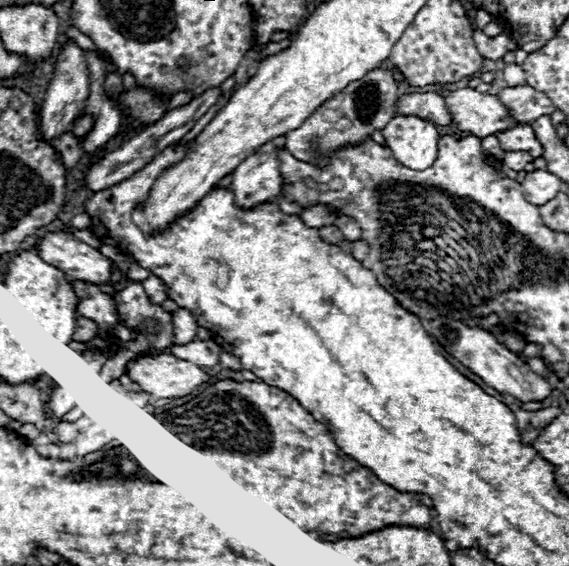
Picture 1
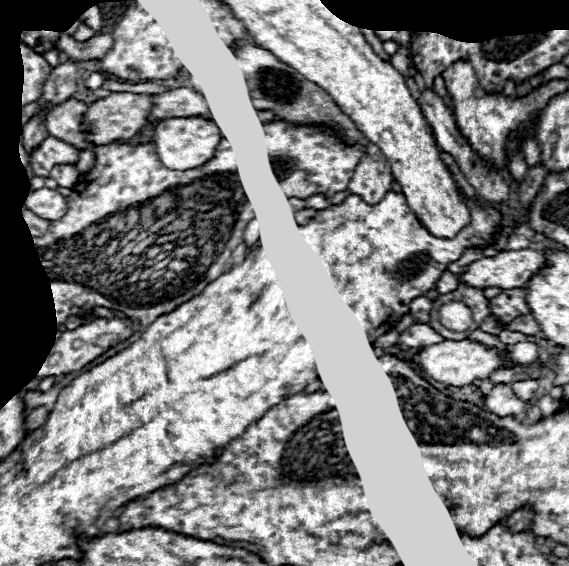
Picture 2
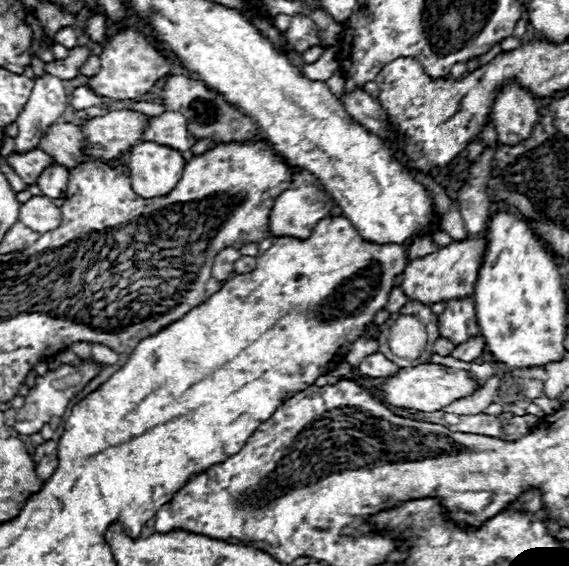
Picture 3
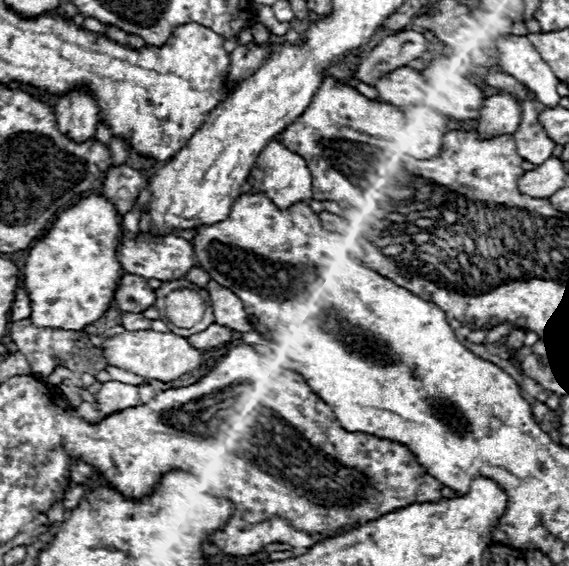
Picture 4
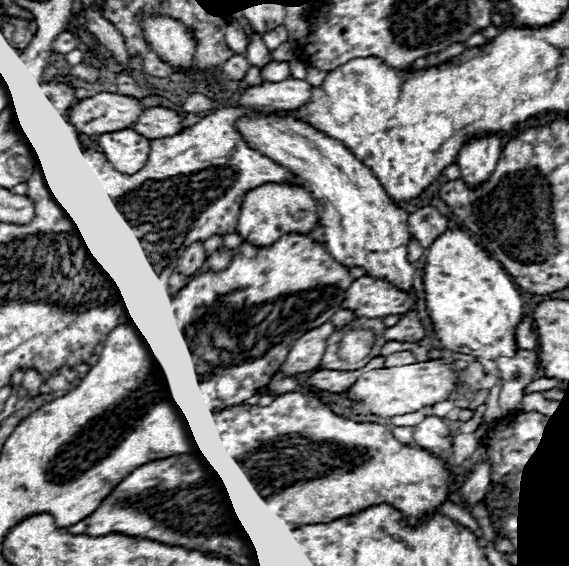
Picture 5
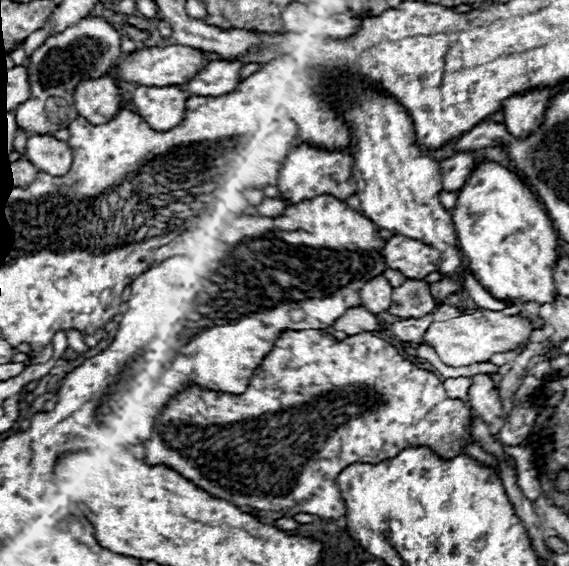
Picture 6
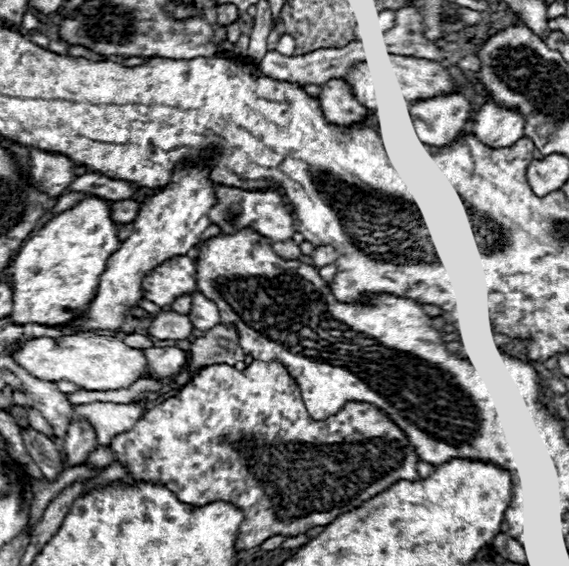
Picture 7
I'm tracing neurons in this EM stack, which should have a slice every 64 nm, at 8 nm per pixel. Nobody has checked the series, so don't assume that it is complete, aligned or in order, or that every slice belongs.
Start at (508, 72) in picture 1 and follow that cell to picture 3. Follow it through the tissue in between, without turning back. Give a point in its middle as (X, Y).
(49, 99)

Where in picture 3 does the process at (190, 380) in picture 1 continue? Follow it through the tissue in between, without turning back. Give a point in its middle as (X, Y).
(428, 388)

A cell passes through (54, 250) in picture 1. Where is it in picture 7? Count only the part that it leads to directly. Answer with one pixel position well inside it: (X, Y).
(177, 276)

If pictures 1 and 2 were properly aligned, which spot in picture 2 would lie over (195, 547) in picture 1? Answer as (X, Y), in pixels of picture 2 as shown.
(336, 535)

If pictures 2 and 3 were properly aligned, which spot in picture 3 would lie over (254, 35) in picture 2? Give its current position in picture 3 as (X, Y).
(186, 66)

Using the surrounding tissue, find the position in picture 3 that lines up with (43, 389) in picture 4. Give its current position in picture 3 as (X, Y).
(557, 417)

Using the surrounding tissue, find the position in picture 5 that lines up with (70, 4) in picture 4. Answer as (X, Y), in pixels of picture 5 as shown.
(498, 23)

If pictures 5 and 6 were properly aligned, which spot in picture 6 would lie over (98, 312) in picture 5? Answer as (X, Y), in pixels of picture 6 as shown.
(125, 263)

